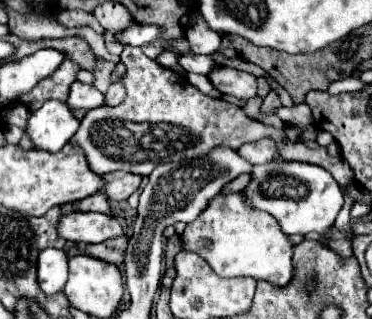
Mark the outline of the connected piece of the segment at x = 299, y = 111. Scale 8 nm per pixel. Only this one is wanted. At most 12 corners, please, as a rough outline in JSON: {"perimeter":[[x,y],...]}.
{"perimeter":[[306,102],[294,108],[276,108],[280,120],[298,126],[312,128],[312,112]]}

